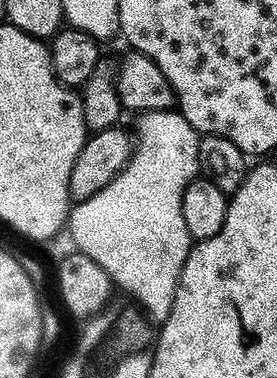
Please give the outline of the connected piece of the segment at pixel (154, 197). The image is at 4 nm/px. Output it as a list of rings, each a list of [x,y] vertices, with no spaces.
[[[178,110],[141,112],[135,120],[134,147],[127,166],[98,194],[79,201],[69,211],[66,232],[76,243],[75,251],[94,261],[119,291],[129,292],[149,321],[159,326],[170,314],[180,271],[194,243],[186,230],[186,218],[182,218],[182,194],[201,171],[201,137]]]

